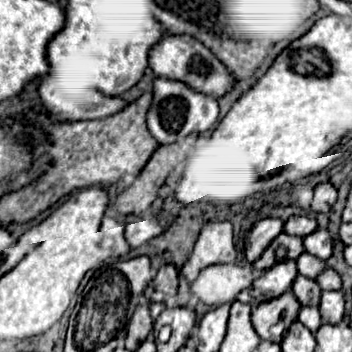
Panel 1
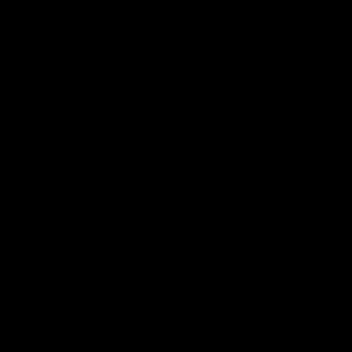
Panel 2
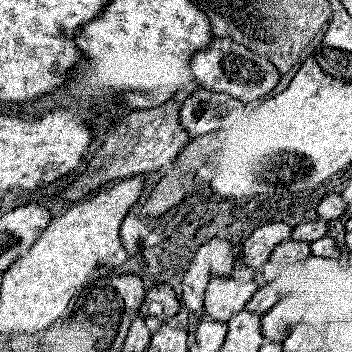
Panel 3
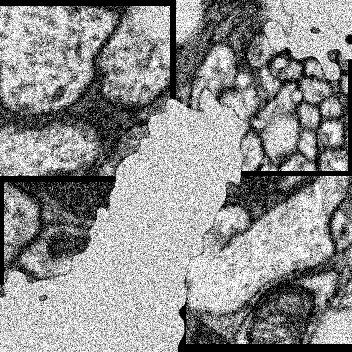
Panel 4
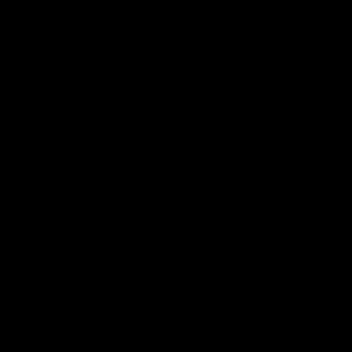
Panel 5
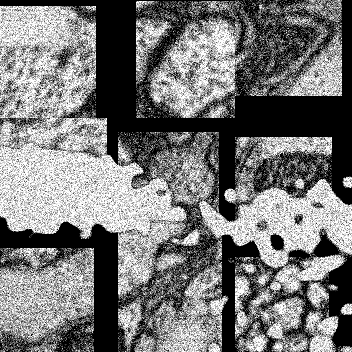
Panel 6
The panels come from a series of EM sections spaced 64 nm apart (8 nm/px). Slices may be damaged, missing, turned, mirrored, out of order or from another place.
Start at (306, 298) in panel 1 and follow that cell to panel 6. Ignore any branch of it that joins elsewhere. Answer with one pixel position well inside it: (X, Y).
(317, 294)

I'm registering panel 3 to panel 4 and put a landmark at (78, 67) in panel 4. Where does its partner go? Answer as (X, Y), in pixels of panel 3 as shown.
(72, 45)

